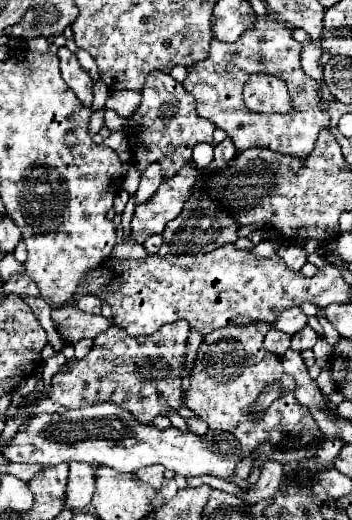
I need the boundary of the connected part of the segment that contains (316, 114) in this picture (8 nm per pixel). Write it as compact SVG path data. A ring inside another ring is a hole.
M269 18L269 30L249 28L233 44L213 40L209 58L187 68L189 74L183 82L183 88L193 94L199 116L225 130L237 152L249 148L269 148L283 156L305 158L315 148L319 132L329 128L331 118L321 108L317 82L301 70L299 60L301 44L291 36L287 24ZM261 70L275 70L275 76L285 80L291 98L297 100L297 104L293 106L293 114L257 114L245 106L243 86L251 74L259 74Z

